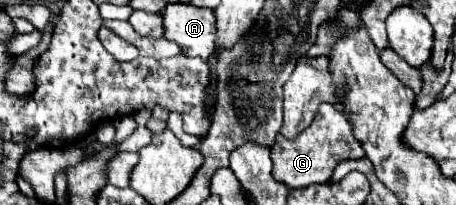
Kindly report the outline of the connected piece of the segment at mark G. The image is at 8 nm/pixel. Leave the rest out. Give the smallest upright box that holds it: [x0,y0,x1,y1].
[272,104,364,188]

